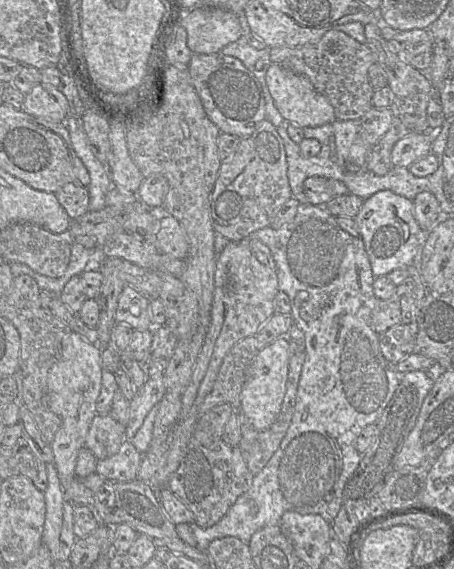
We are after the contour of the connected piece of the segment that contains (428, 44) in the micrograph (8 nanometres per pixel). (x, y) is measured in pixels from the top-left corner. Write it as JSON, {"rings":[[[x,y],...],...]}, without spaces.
{"rings":[[[427,29],[399,31],[391,40],[398,56],[420,71],[426,71],[432,63],[433,38]]]}

